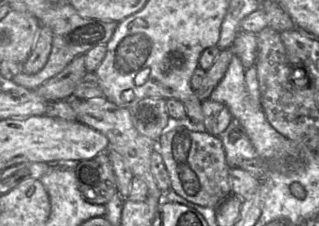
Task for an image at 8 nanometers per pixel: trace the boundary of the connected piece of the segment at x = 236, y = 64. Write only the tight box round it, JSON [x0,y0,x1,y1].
[209,55,248,129]

